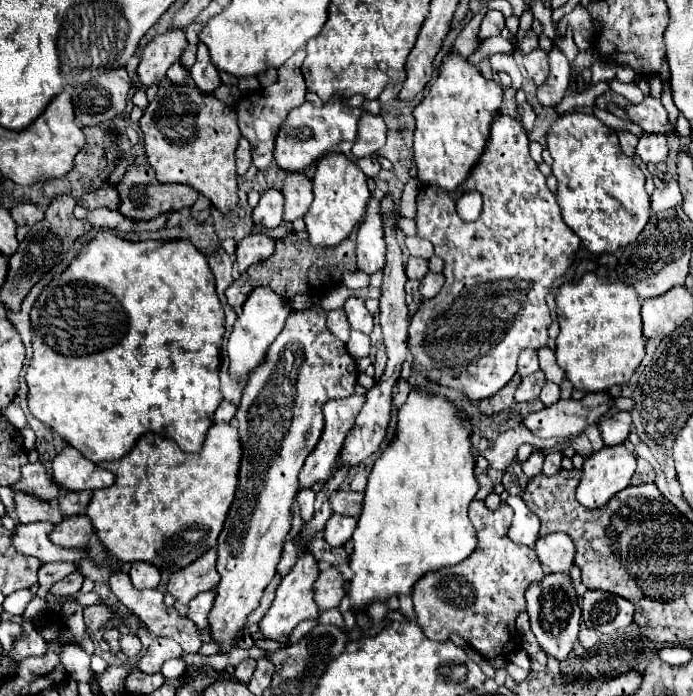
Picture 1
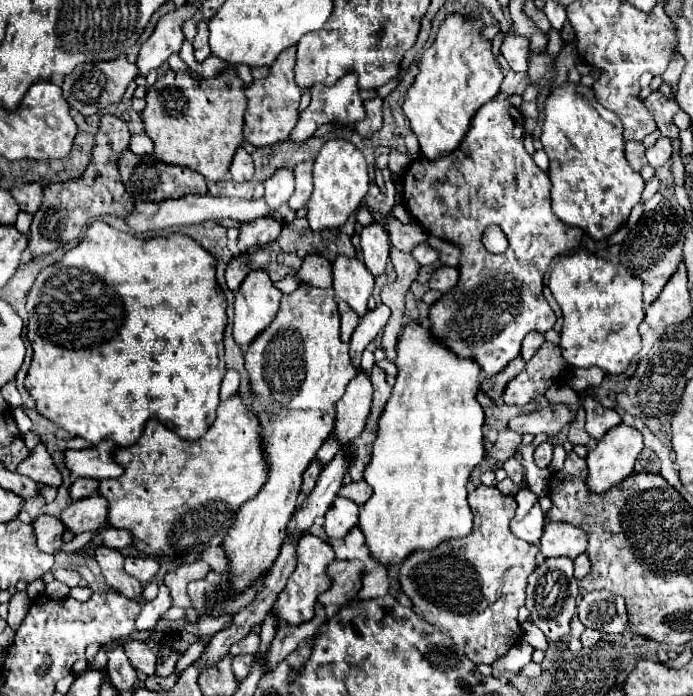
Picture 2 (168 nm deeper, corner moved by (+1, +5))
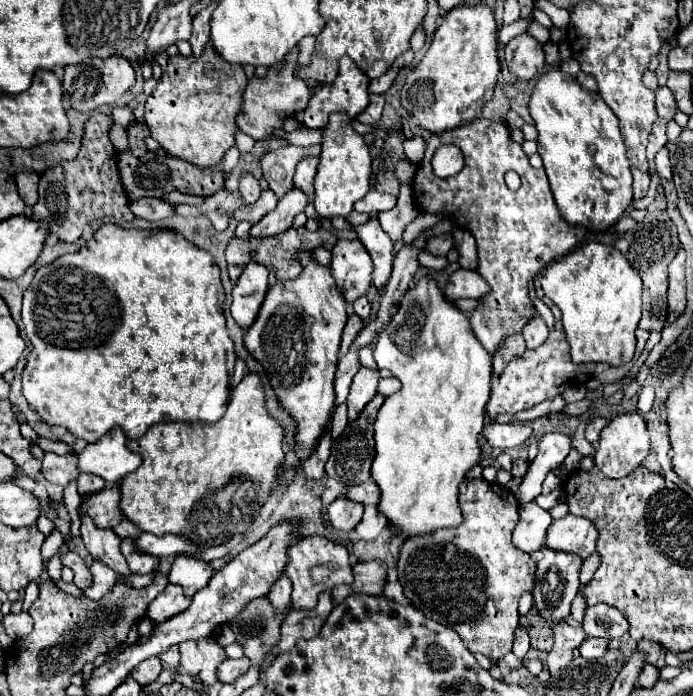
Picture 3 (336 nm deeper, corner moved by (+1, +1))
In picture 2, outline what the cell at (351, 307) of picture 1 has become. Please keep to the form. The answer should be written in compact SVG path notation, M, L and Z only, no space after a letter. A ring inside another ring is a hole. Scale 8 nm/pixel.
M337 257L333 263L333 289L337 293L337 299L349 303L353 311L357 311L359 317L365 317L369 313L367 299L373 291L373 275L365 267L363 261Z

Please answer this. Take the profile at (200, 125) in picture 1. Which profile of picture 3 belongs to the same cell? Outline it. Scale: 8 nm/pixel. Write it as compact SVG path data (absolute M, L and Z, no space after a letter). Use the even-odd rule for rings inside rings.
M207 43L199 59L181 53L169 57L163 77L145 103L145 121L151 129L151 137L173 157L197 167L217 167L225 151L235 145L235 117L243 103L245 85L243 65L225 63L211 43Z

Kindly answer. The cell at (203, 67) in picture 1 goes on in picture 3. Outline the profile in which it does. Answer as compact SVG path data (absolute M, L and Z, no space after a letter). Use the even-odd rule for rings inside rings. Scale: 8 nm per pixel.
M217 3L207 5L203 11L199 11L193 17L193 33L189 37L189 43L191 43L191 49L193 49L195 57L201 57L201 53L203 53L207 41L209 41L209 21L211 21L211 13L213 13L215 5Z

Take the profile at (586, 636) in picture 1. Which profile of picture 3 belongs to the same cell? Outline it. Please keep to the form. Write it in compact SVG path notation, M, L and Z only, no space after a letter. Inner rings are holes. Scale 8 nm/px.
M587 637L583 641L583 645L579 647L579 651L581 651L581 657L585 657L587 661L597 661L597 659L601 659L607 653L607 645L609 645L607 639Z

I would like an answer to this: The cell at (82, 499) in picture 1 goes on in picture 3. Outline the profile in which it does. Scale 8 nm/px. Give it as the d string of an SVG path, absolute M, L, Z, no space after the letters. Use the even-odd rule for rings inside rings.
M81 473L81 475L77 477L77 489L79 489L81 495L83 495L83 493L97 493L97 491L101 491L103 487L105 487L105 481L103 481L101 477L97 477L97 475Z

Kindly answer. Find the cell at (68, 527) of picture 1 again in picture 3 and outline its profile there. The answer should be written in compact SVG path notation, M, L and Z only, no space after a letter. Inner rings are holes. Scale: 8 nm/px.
M119 481L117 483L107 483L101 491L97 491L83 507L85 513L89 513L97 527L115 527L123 521L123 515L121 515L121 509L119 509L119 499L121 499L121 493L119 493Z

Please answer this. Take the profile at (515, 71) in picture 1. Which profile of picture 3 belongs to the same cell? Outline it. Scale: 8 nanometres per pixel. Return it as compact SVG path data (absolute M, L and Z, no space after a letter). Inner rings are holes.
M523 33L507 43L505 61L507 61L509 71L517 79L529 81L543 71L545 51L537 39L533 39L529 33Z

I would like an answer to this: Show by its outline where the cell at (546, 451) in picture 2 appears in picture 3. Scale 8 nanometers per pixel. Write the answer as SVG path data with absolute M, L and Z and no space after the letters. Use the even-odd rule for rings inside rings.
M547 433L539 441L539 455L529 465L529 471L523 477L523 483L517 491L521 503L533 501L541 493L541 485L547 473L559 467L571 451L571 437L565 433Z

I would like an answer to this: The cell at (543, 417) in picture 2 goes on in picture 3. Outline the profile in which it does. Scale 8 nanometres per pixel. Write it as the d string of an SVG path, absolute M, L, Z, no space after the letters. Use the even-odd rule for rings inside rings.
M491 423L485 425L483 437L491 447L501 447L501 449L511 449L519 447L527 441L527 437L533 433L533 429L527 423Z

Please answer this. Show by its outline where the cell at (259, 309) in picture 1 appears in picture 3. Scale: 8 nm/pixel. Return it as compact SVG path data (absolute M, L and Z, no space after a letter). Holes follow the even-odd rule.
M247 263L245 271L241 273L241 277L237 279L237 283L233 287L231 315L243 329L247 329L259 313L259 307L265 299L267 287L269 287L267 277L269 277L269 271L265 265Z

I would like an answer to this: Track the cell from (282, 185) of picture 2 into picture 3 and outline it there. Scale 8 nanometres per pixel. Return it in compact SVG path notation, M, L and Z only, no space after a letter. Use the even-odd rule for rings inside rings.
M285 145L275 151L269 151L261 157L261 169L263 175L269 183L269 189L275 191L277 197L283 197L291 187L293 187L293 175L295 175L295 165L305 157L305 155L319 155L321 147L295 147L295 145Z

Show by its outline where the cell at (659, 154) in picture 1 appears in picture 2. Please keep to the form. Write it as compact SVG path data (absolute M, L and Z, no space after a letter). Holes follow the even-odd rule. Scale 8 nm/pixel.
M659 137L657 143L647 149L647 163L657 169L657 167L661 167L665 161L669 161L671 151L673 151L673 149L671 149L671 141L665 139L665 137Z

